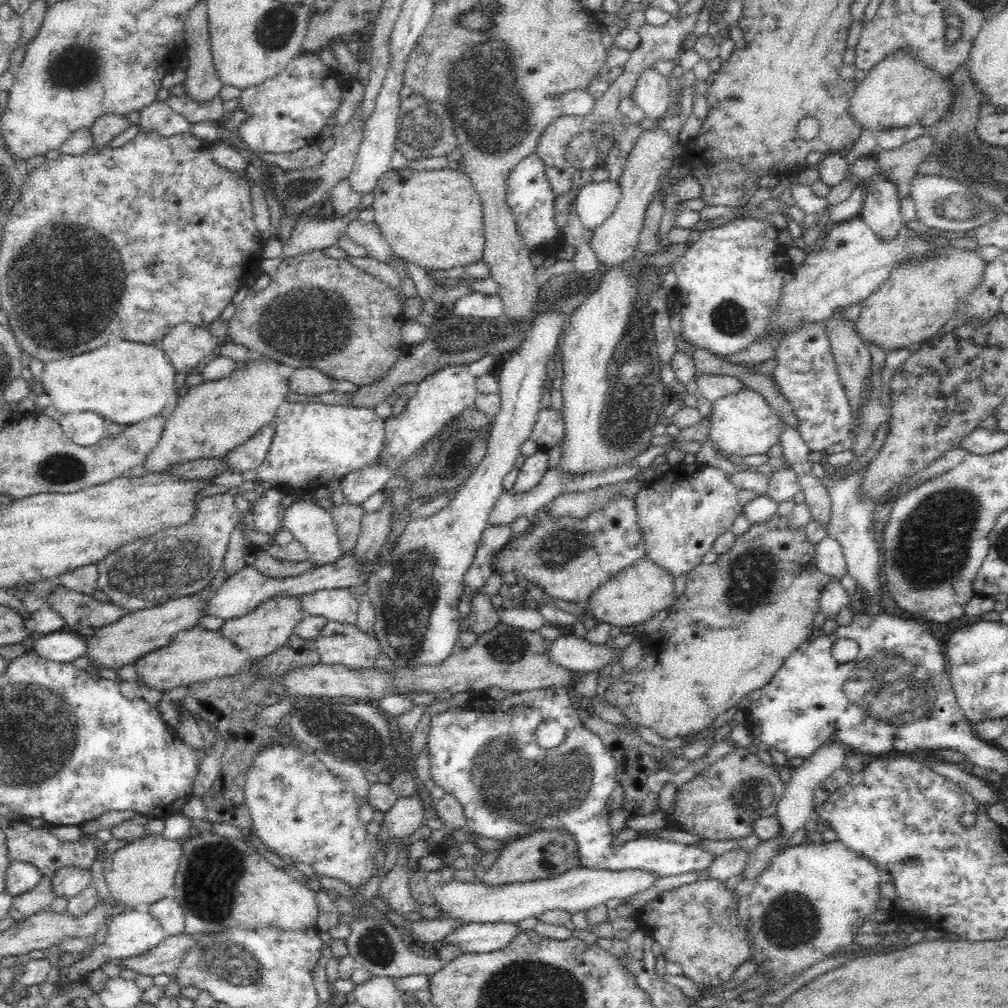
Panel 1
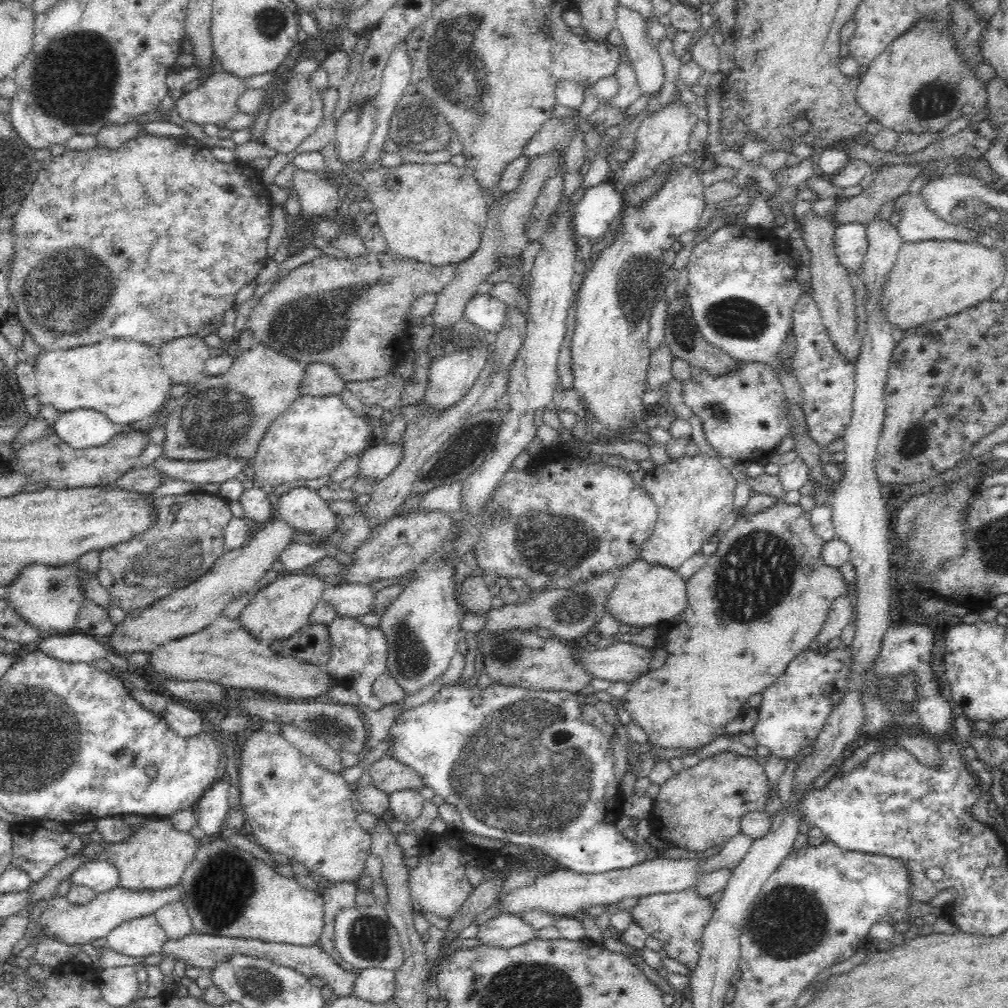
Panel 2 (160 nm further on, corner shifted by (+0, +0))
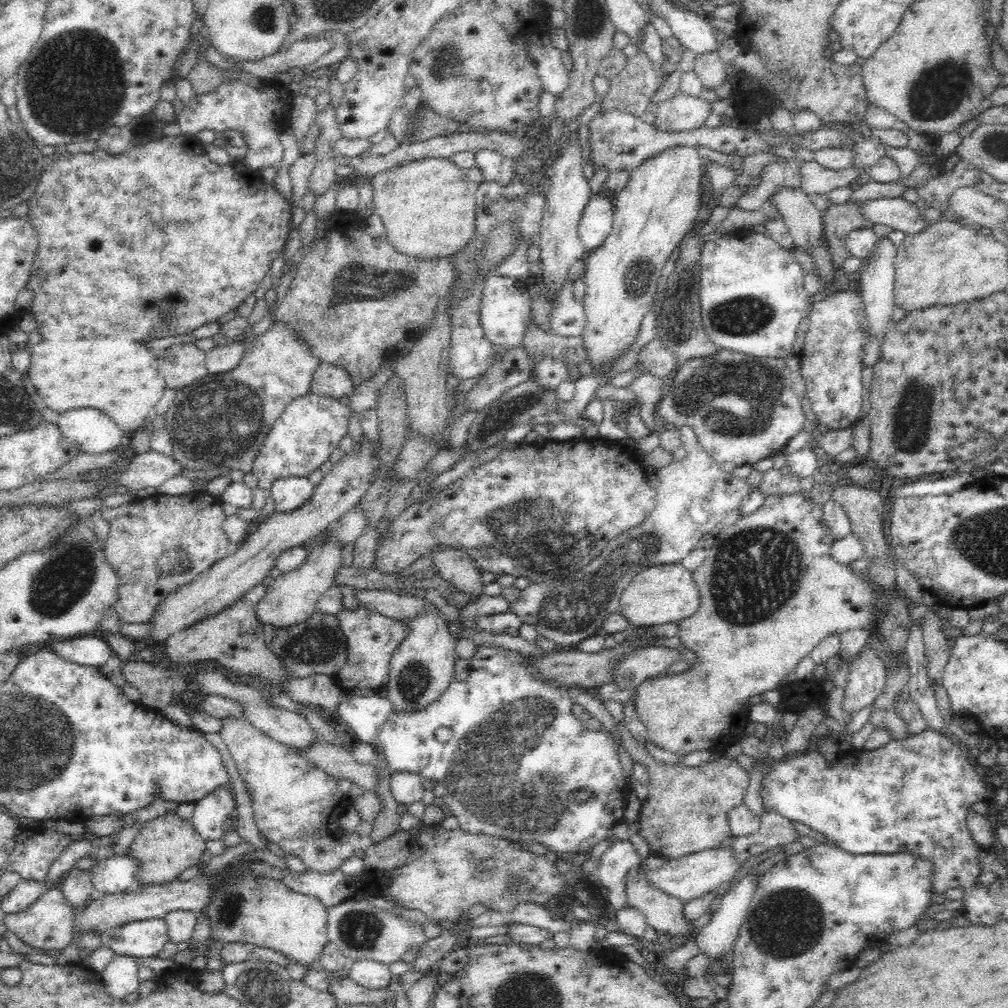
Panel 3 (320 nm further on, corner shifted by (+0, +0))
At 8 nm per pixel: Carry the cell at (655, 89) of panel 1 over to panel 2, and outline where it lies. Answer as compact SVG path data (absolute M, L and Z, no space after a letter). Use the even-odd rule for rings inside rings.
M619 4L616 19L615 26L634 64L634 73L642 94L656 96L664 83L664 70L656 44L648 32L648 18Z

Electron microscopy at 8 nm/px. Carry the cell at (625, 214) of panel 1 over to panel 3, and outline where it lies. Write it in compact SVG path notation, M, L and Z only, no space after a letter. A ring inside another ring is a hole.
M677 92L673 98L666 101L660 101L657 107L652 107L656 111L656 121L653 125L660 130L673 130L680 132L680 130L692 130L704 126L706 119L712 113L712 102L708 102L701 97L688 96L682 92Z

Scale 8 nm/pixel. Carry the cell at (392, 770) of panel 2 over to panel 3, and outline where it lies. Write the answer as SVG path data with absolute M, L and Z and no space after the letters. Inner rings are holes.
M318 738L306 748L293 748L292 751L306 757L308 763L324 769L328 775L336 779L348 779L356 783L364 791L370 791L376 780L376 769L372 765L359 764L351 749L338 747Z

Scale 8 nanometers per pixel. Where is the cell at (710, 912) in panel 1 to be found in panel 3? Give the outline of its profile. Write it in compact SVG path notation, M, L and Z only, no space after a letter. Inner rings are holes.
M642 863L628 868L628 872L624 874L622 882L625 886L627 906L640 911L644 915L644 919L646 919L646 925L652 926L656 931L666 932L669 937L678 935L688 937L693 932L693 929L691 922L687 922L683 916L683 903L655 888L647 879L645 870L646 865Z

